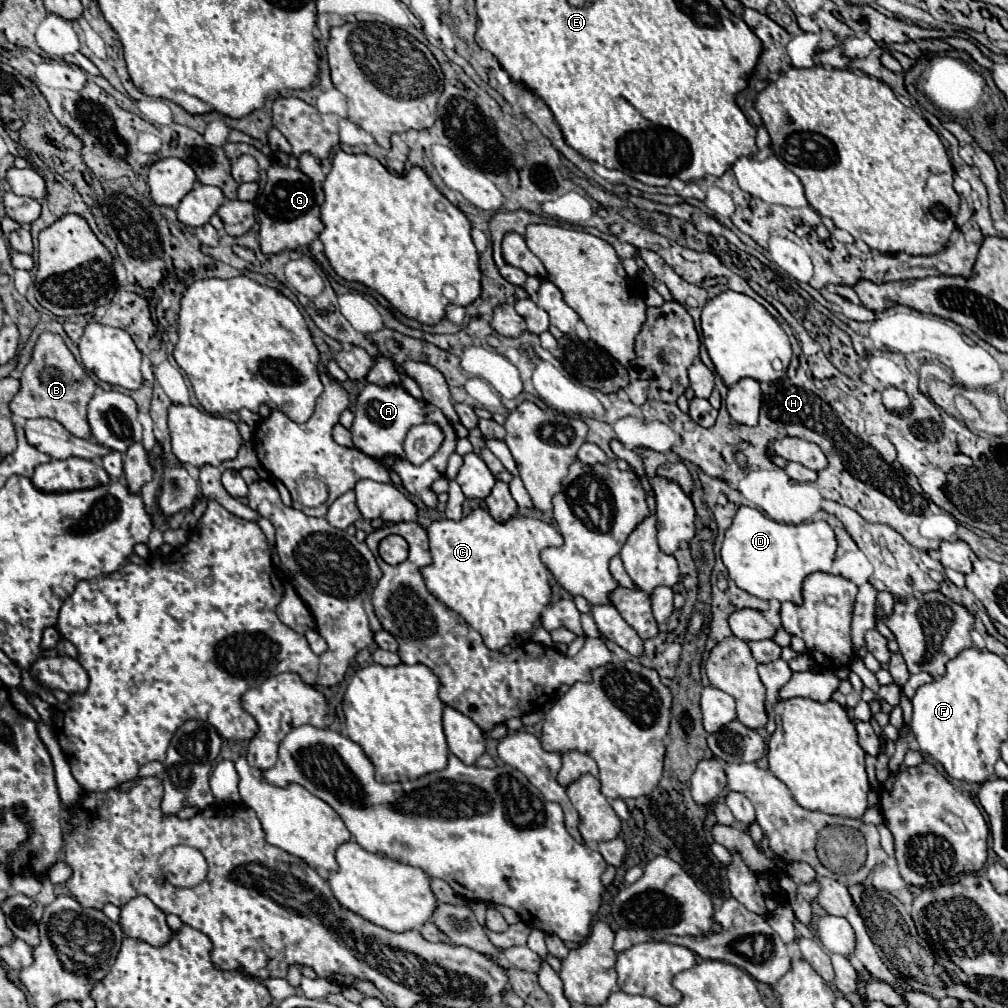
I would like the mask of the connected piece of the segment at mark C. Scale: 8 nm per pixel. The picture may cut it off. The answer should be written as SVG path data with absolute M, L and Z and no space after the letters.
M478 506L458 522L446 518L432 522L432 526L428 528L428 536L434 560L432 566L422 568L422 576L428 584L428 590L450 610L458 612L472 628L476 628L490 650L502 650L516 636L528 632L540 618L542 610L550 604L552 574L548 572L548 568L544 568L540 560L540 550L546 546L564 544L564 538L552 524L526 516L512 516L504 522L498 522L488 514L486 508Z

